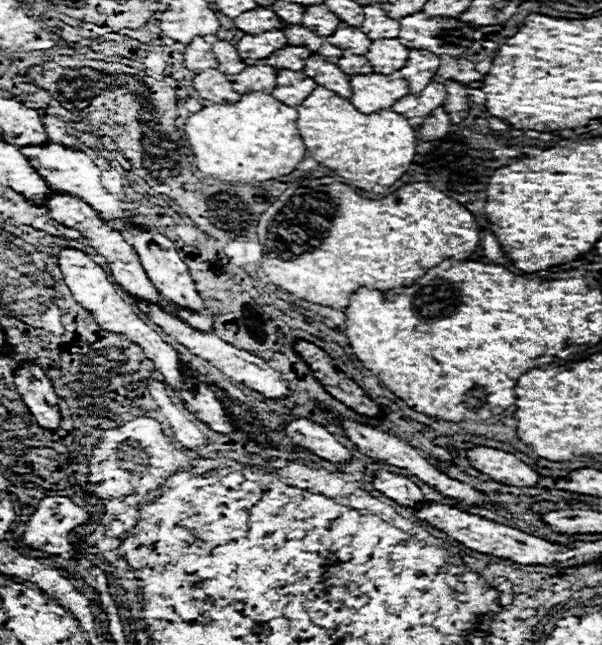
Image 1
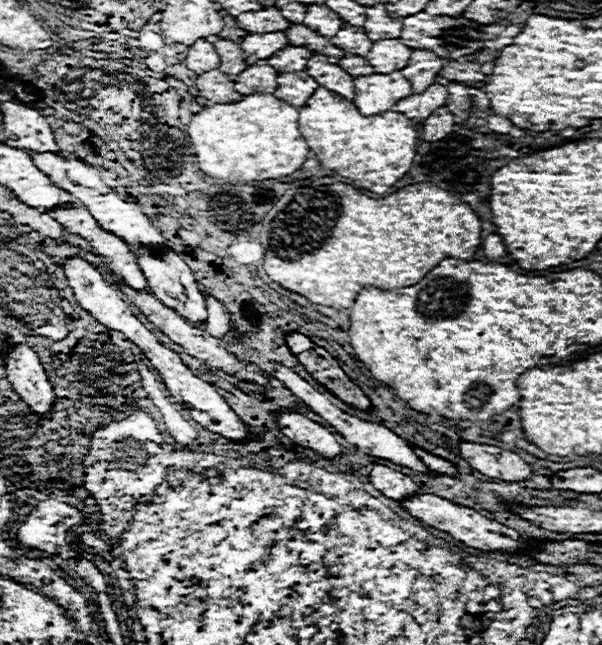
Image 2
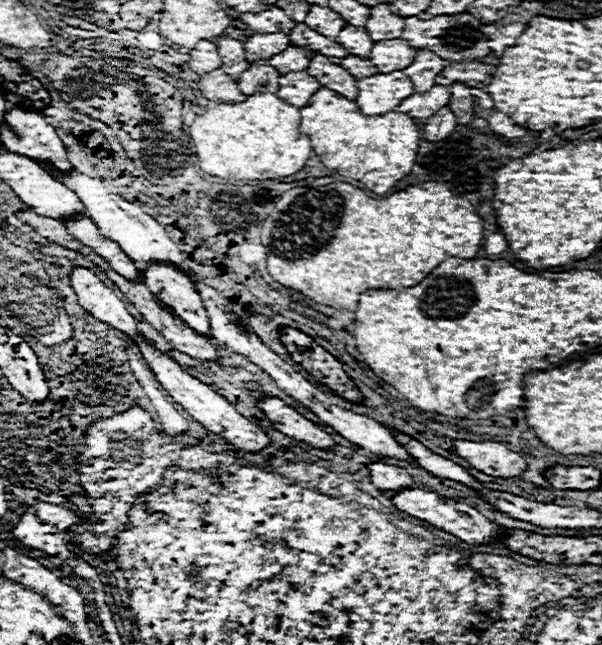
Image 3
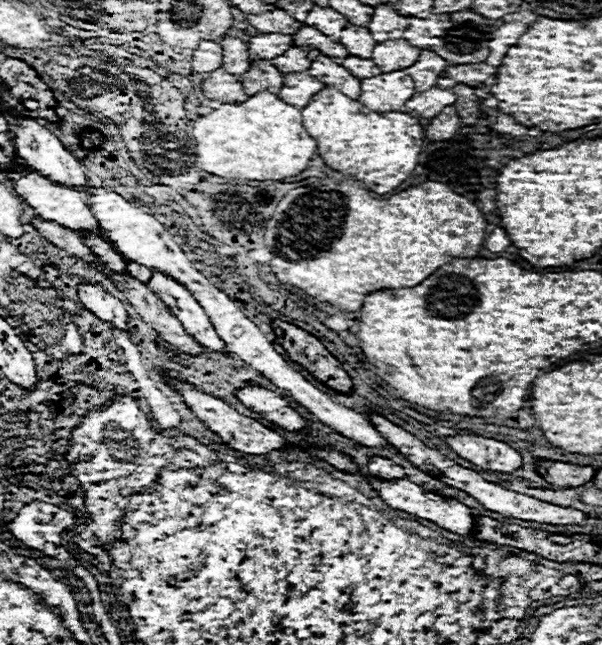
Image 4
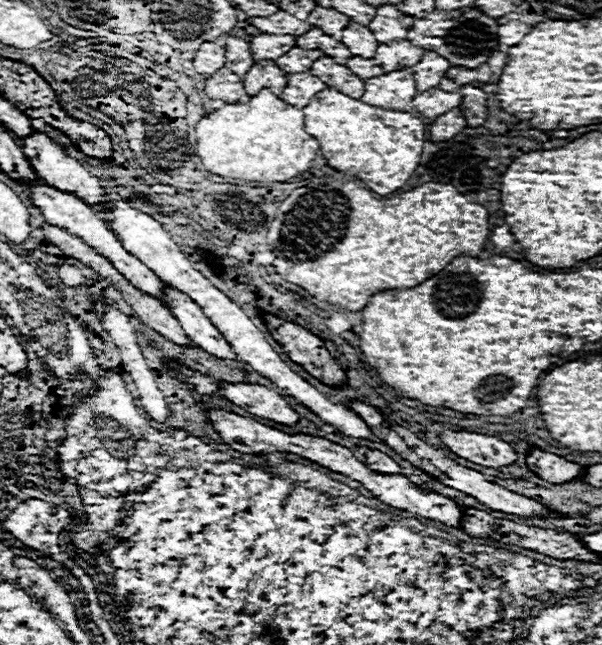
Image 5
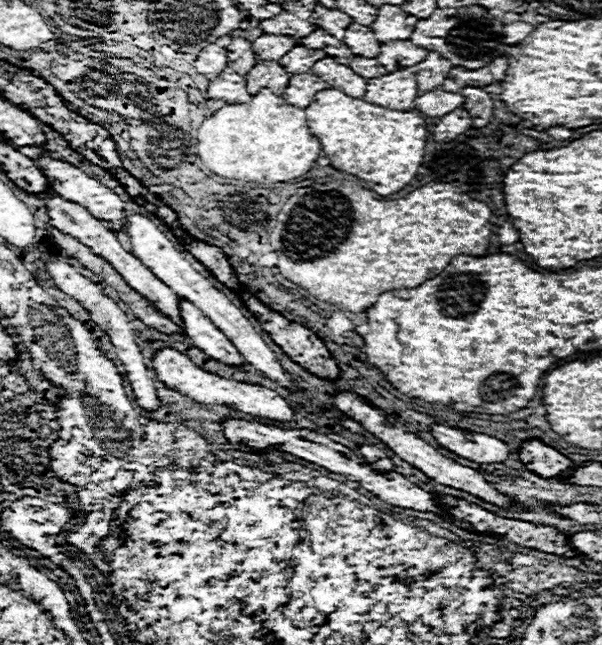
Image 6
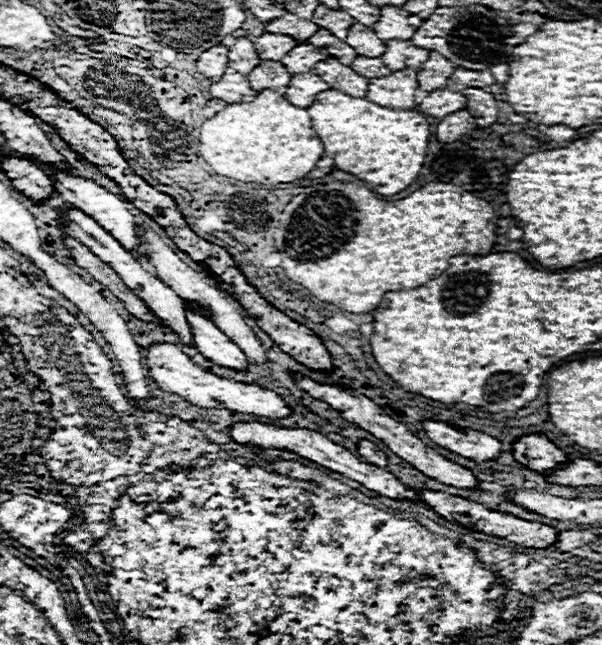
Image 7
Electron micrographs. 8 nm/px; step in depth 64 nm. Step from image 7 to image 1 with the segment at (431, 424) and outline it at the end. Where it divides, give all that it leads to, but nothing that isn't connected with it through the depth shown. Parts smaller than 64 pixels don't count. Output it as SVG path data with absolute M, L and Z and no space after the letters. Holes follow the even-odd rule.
M476 446L468 450L468 460L472 468L478 468L478 472L490 476L494 482L506 484L506 486L536 486L540 482L540 474L520 462L514 454Z

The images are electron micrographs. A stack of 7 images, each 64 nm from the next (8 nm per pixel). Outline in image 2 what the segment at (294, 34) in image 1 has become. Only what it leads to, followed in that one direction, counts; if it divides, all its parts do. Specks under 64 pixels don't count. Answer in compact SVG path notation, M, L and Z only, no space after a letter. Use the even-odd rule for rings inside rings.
M292 24L286 30L286 36L288 36L288 40L290 40L292 46L308 46L310 38L314 36L314 32L310 28L306 28L304 24Z

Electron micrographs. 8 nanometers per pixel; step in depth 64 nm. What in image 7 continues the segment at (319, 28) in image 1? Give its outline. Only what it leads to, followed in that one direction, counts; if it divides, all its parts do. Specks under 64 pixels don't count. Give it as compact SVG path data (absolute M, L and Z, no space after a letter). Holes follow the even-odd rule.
M322 4L314 10L312 20L320 28L326 28L328 32L334 32L334 36L340 38L340 40L344 40L348 36L348 28L352 26L352 16L350 14L346 14L342 10L330 10Z

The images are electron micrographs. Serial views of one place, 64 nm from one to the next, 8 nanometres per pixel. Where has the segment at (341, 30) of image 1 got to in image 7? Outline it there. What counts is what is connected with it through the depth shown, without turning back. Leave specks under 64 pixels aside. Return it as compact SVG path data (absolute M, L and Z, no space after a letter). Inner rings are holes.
M352 24L348 28L348 36L344 40L348 46L352 46L360 56L378 58L384 54L384 42L378 40L376 32L372 28L366 28L362 24Z

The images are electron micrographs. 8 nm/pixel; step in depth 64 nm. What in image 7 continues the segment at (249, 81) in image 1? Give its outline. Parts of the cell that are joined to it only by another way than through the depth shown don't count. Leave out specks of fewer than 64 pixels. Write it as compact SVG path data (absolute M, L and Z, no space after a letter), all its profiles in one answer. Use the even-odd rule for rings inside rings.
M264 60L260 62L250 74L250 88L254 88L254 92L260 92L262 88L270 88L278 94L284 94L288 84L290 84L292 74L282 66L282 62L274 62L274 60Z

